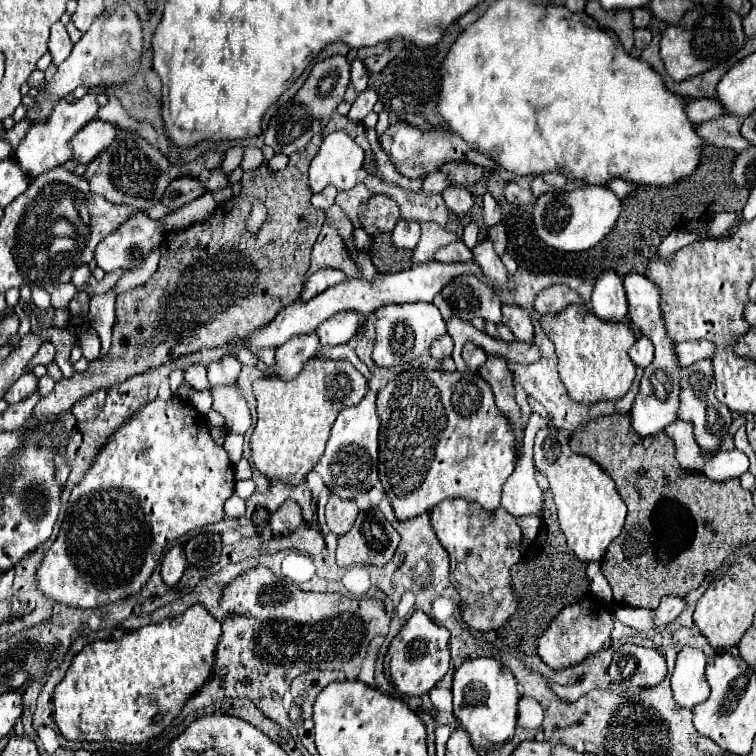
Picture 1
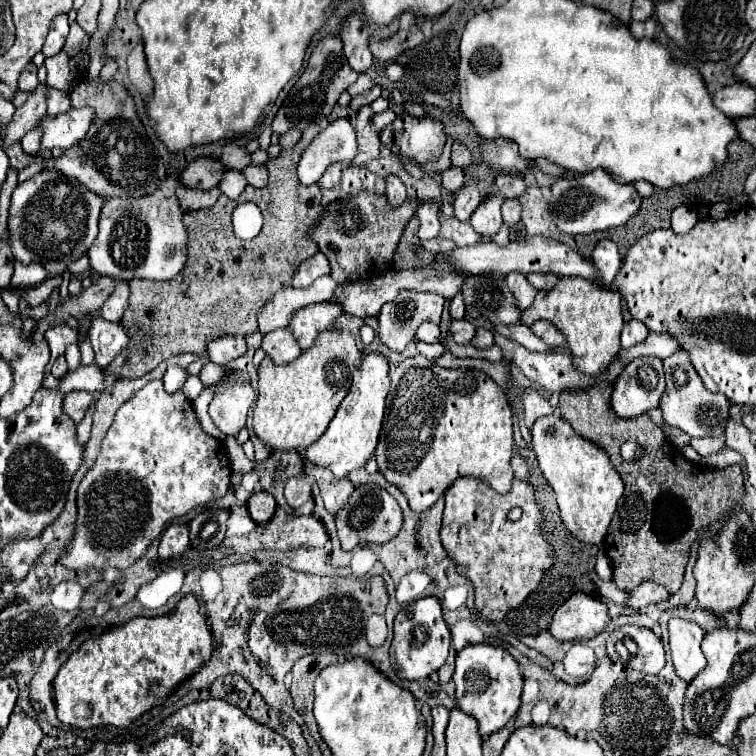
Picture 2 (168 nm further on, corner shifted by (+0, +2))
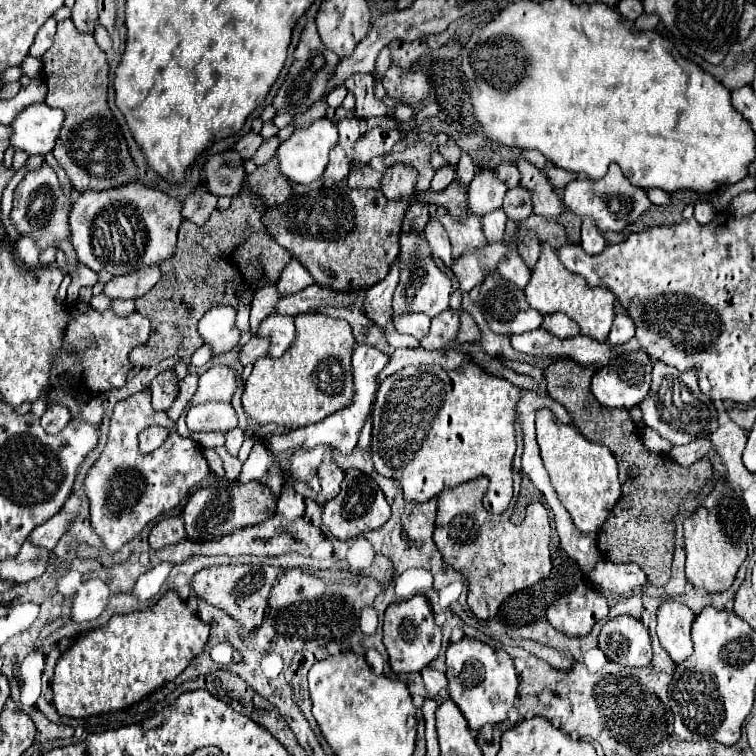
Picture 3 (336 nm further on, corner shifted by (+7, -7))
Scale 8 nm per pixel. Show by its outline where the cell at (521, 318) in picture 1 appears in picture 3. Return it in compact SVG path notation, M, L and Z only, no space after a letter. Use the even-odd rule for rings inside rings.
M509 253L501 263L499 263L499 275L511 283L517 285L517 289L525 289L525 285L529 283L531 271L527 269L527 265L523 263L523 259L519 257L519 253Z

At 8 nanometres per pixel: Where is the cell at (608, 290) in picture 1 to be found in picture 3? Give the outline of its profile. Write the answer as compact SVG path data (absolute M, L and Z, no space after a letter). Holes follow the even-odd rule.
M591 219L583 221L583 227L581 227L581 247L589 255L599 255L605 249L605 239L603 239L601 231L595 227L595 223Z

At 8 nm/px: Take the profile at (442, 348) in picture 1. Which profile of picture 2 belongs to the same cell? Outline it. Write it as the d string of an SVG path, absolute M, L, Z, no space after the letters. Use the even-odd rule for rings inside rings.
M422 322L416 328L416 340L422 340L422 342L440 342L440 328L434 322Z

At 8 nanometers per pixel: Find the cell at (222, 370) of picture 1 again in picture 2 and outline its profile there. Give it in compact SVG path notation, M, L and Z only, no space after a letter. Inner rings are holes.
M222 334L222 336L214 336L208 342L210 362L220 366L226 366L228 362L242 356L244 352L246 352L246 342L244 342L244 336L240 334Z

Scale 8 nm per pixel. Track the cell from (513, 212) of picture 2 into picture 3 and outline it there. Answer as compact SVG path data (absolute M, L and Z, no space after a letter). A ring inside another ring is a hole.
M515 187L515 189L507 191L505 201L503 201L503 211L505 211L507 219L513 219L513 221L519 223L533 213L531 209L533 207L531 207L531 201L529 201L529 193L523 187Z

